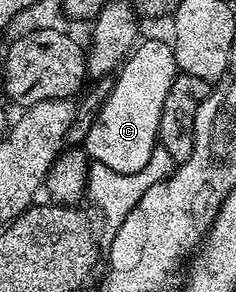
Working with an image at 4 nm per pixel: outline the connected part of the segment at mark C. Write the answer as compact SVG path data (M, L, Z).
M167 39L143 40L120 64L110 98L94 118L94 126L90 126L82 145L93 161L106 162L116 172L137 172L150 162L150 154L158 147L162 106L178 75L176 55Z

